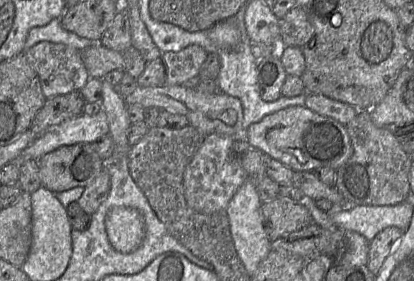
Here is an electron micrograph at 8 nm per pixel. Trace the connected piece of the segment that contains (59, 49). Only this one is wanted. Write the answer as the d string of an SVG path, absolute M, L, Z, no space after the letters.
M42 41L22 53L38 75L47 99L79 92L90 79L81 51L73 47Z

